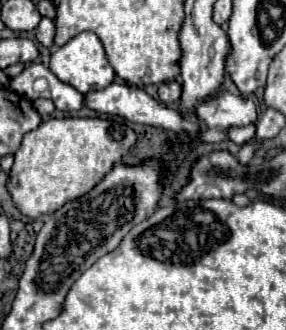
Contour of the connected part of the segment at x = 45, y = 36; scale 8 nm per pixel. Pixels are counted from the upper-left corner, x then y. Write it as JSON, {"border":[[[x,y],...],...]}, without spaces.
{"border":[[[42,17],[42,21],[36,27],[36,37],[44,47],[52,47],[52,43],[54,43],[54,21],[48,17]]]}

